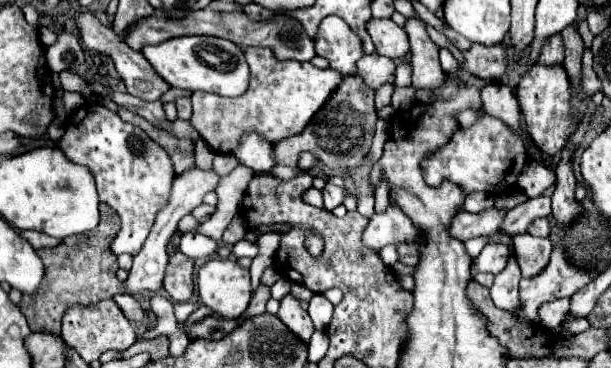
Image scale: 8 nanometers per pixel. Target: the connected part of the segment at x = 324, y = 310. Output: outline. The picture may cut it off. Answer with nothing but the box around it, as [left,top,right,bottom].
[308,294,334,330]

